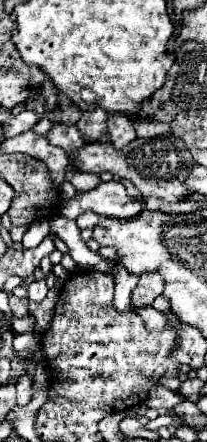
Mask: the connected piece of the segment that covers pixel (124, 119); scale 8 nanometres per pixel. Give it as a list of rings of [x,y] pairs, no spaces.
[[[118,112],[108,114],[108,132],[110,132],[112,144],[118,150],[136,138],[134,122],[130,122],[130,118],[126,114],[118,114]]]

